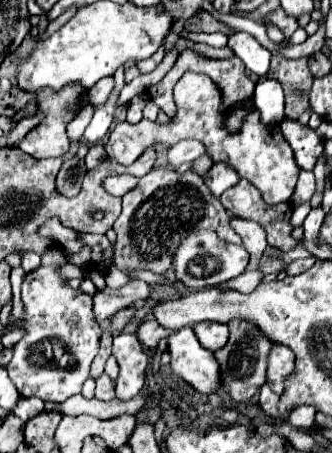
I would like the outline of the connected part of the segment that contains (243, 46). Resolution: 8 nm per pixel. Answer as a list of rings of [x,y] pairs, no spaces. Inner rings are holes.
[[[235,33],[233,37],[229,37],[229,47],[245,63],[247,69],[257,73],[259,77],[267,75],[273,53],[269,49],[265,49],[263,45],[259,45],[255,37],[251,37],[247,33]]]

